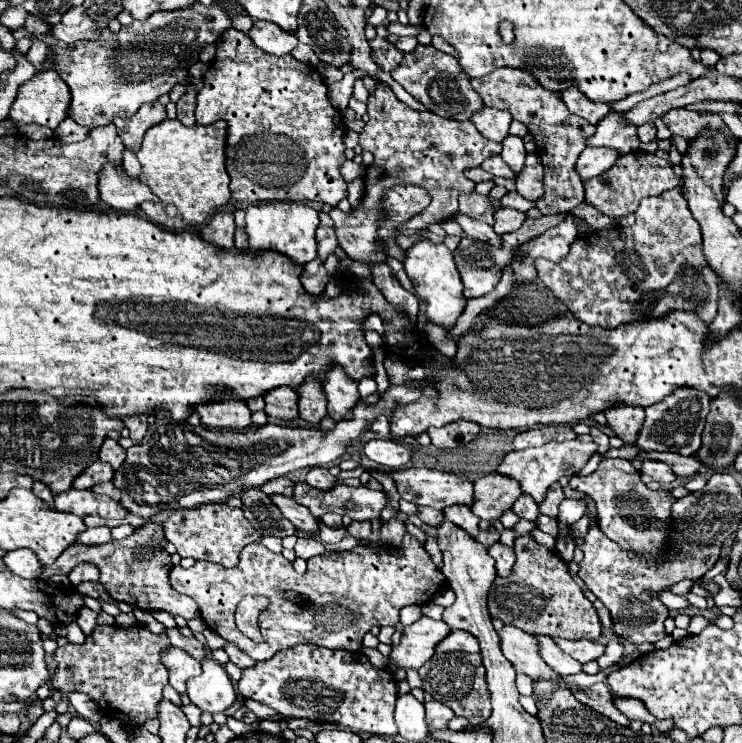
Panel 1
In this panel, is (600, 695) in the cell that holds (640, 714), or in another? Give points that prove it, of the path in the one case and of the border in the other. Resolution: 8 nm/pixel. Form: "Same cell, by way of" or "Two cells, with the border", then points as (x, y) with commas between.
Two cells, with the border (615, 697), (614, 702), (616, 708), (618, 708), (618, 710), (620, 710), (622, 714), (625, 714), (631, 721)

